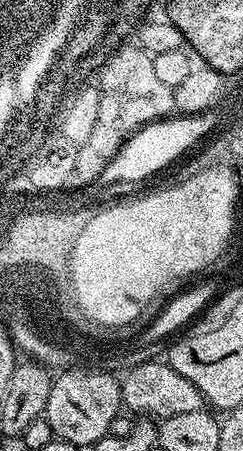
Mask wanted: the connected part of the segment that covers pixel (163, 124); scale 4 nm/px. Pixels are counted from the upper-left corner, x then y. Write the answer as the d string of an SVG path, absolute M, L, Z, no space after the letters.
M204 111L198 115L172 115L141 127L123 144L110 165L99 175L97 184L108 187L116 183L142 181L166 168L172 161L182 156L200 139L211 136L218 125L218 111Z

